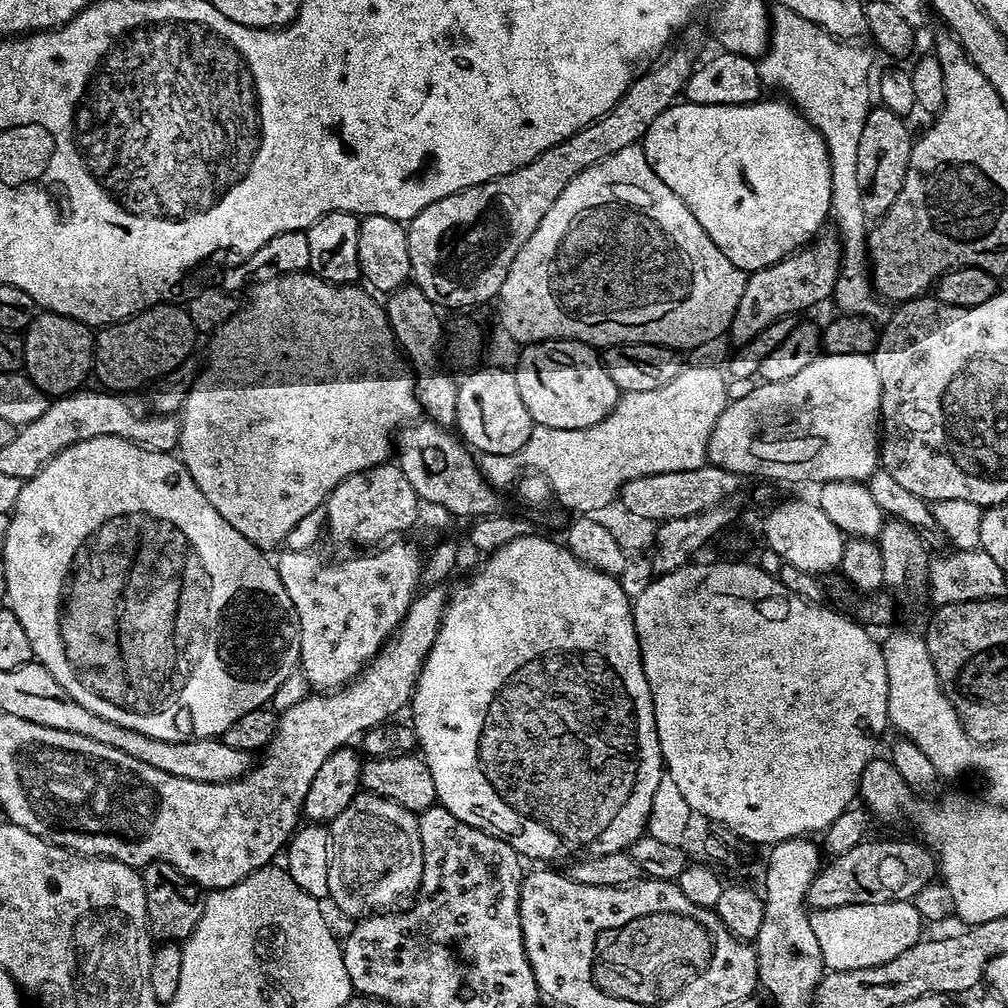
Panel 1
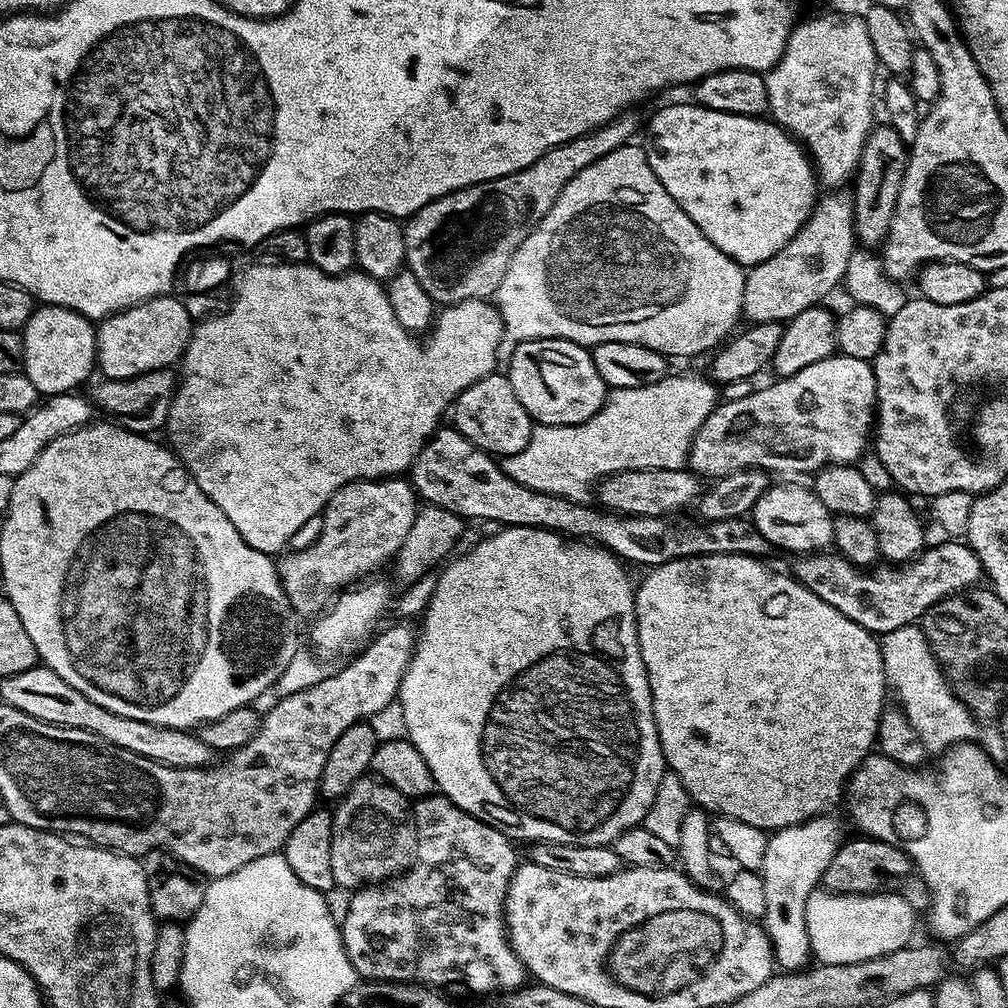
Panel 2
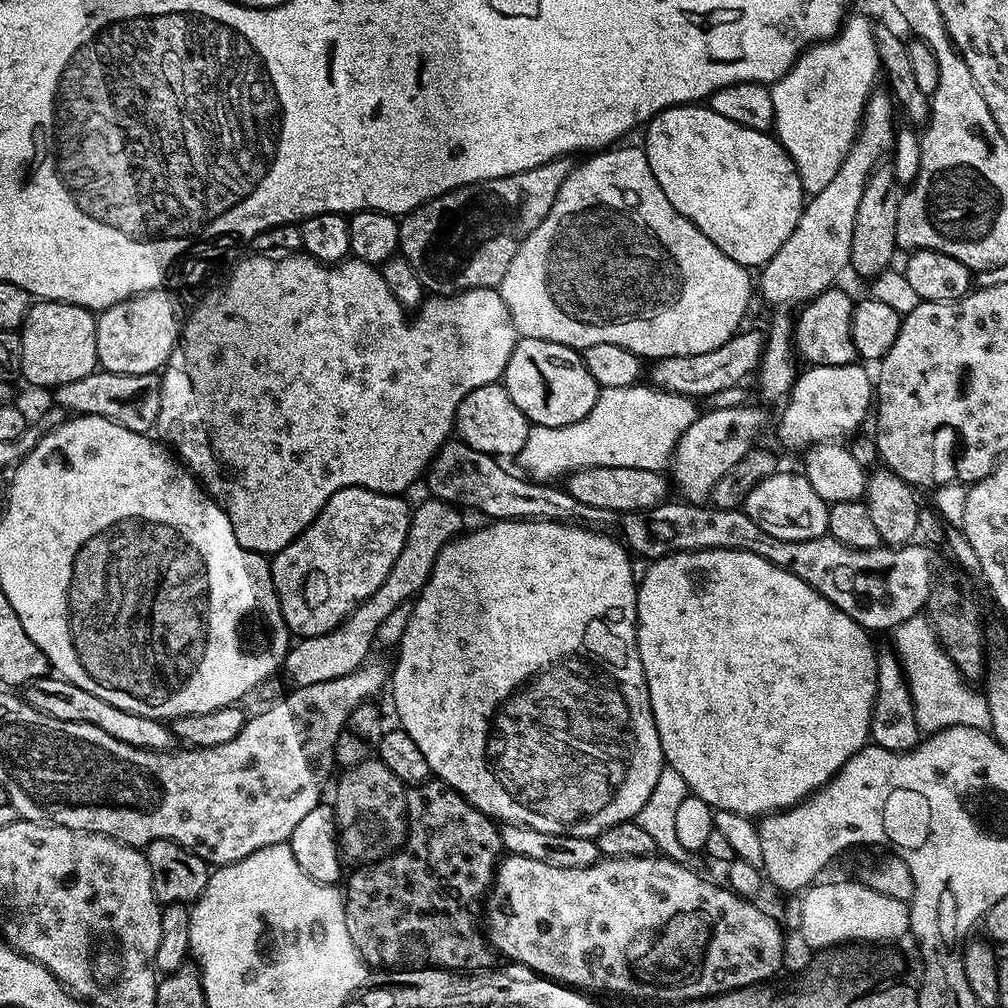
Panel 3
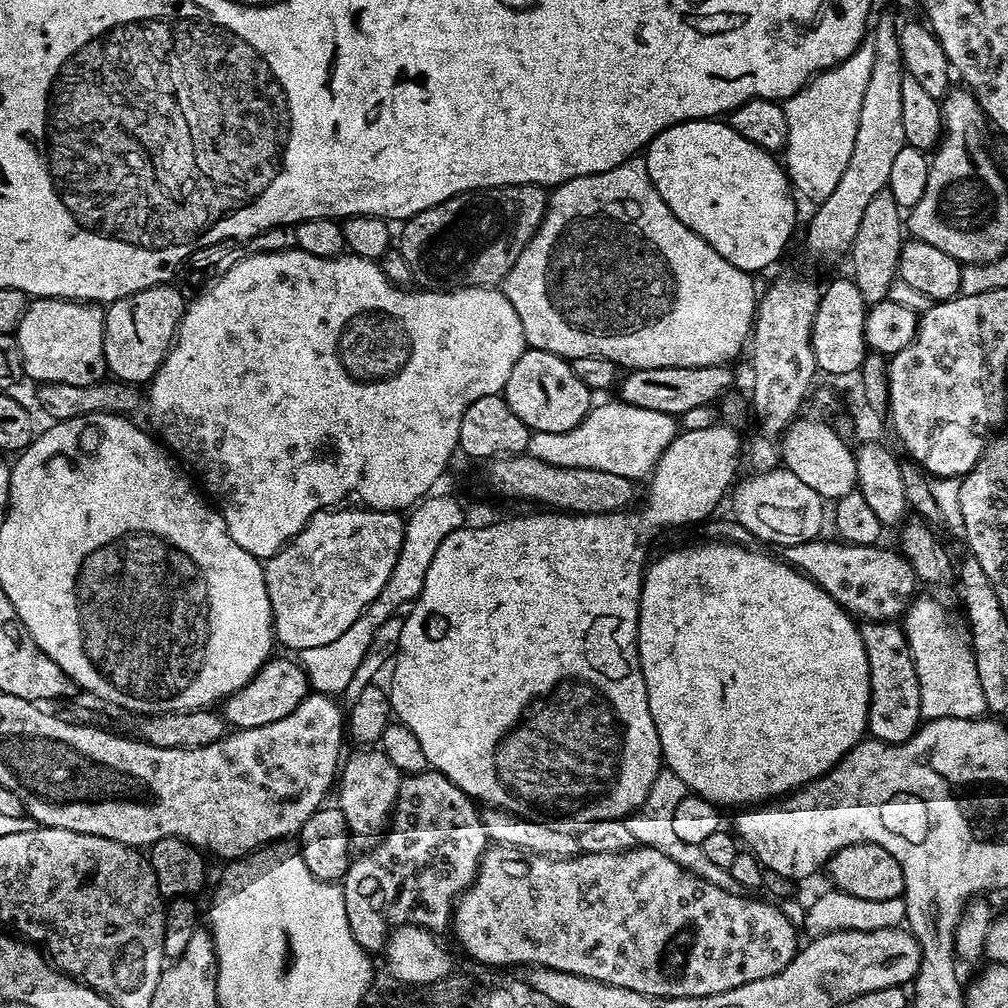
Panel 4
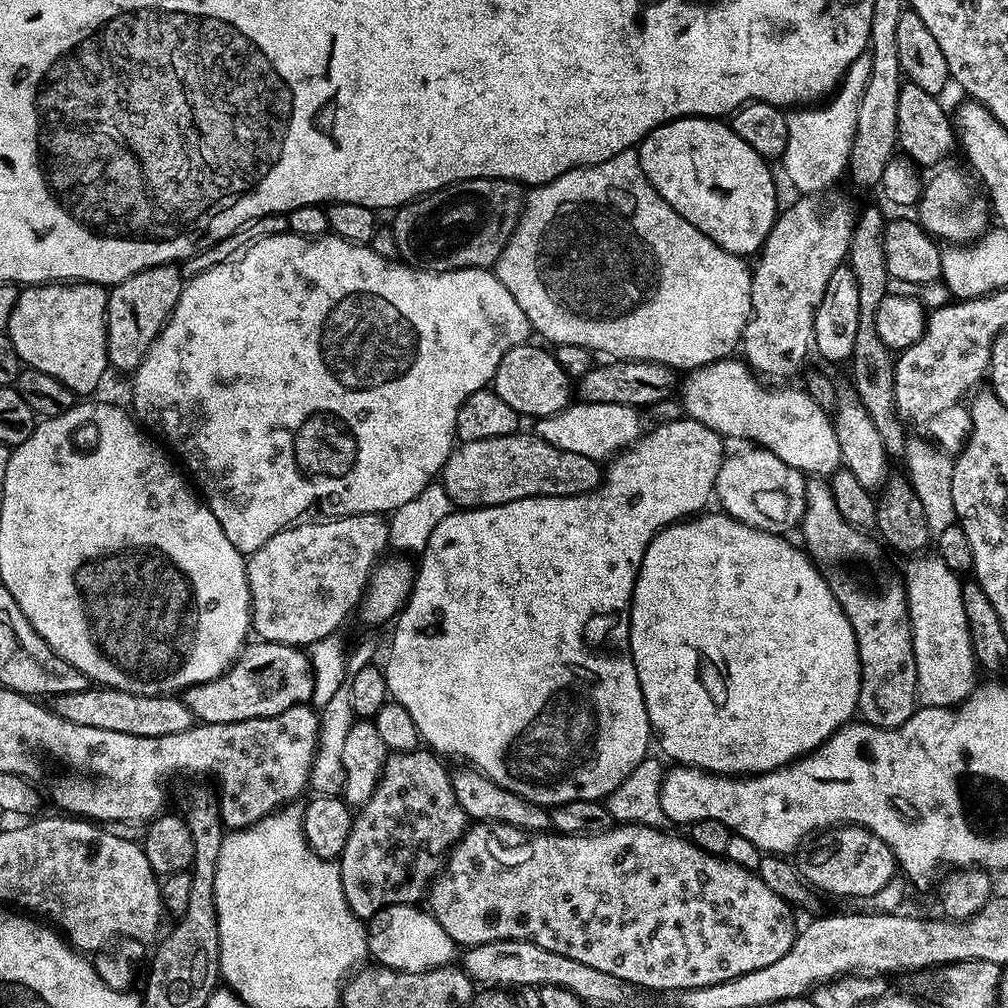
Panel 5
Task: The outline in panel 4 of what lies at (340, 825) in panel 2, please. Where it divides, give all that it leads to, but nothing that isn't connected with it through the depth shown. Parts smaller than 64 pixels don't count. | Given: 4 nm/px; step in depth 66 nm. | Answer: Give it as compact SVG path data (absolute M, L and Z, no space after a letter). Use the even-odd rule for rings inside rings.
M376 746L361 747L346 760L338 772L338 807L342 810L348 831L353 837L375 837L383 833L389 823L392 808L396 805L396 794L400 789L402 774L396 769L394 762L390 762L390 758L386 758L386 754Z

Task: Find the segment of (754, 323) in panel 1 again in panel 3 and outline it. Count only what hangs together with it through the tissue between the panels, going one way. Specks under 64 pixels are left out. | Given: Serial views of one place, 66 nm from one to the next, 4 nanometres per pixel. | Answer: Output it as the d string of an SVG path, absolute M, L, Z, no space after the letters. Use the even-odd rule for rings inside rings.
M873 91L868 97L864 113L860 119L860 129L856 132L856 142L850 146L838 174L826 186L826 190L818 190L805 203L802 214L798 218L798 226L794 226L794 234L782 242L782 246L759 269L758 296L768 304L796 304L803 306L822 294L827 288L833 287L836 280L843 274L844 268L850 264L850 242L854 242L854 218L858 214L858 206L862 203L862 190L866 190L866 182L872 171L885 159L884 156L892 148L896 140L896 112L894 100L887 91Z

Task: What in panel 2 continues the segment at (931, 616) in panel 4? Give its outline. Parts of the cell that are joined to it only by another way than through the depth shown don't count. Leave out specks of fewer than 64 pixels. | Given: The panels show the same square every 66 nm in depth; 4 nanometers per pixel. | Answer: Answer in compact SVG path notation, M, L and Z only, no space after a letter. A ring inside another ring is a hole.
M916 624L898 626L898 630L883 633L879 637L879 641L884 673L888 676L889 689L893 693L896 691L896 696L900 699L897 700L898 707L906 714L906 718L910 718L910 726L914 726L918 738L922 738L925 753L932 754L932 752L936 752L935 754L943 754L950 748L976 742L976 732L982 727L981 721L952 692L952 688L948 684L939 662L936 660L935 654L931 652L931 646L928 645L927 638L924 636L923 627Z

